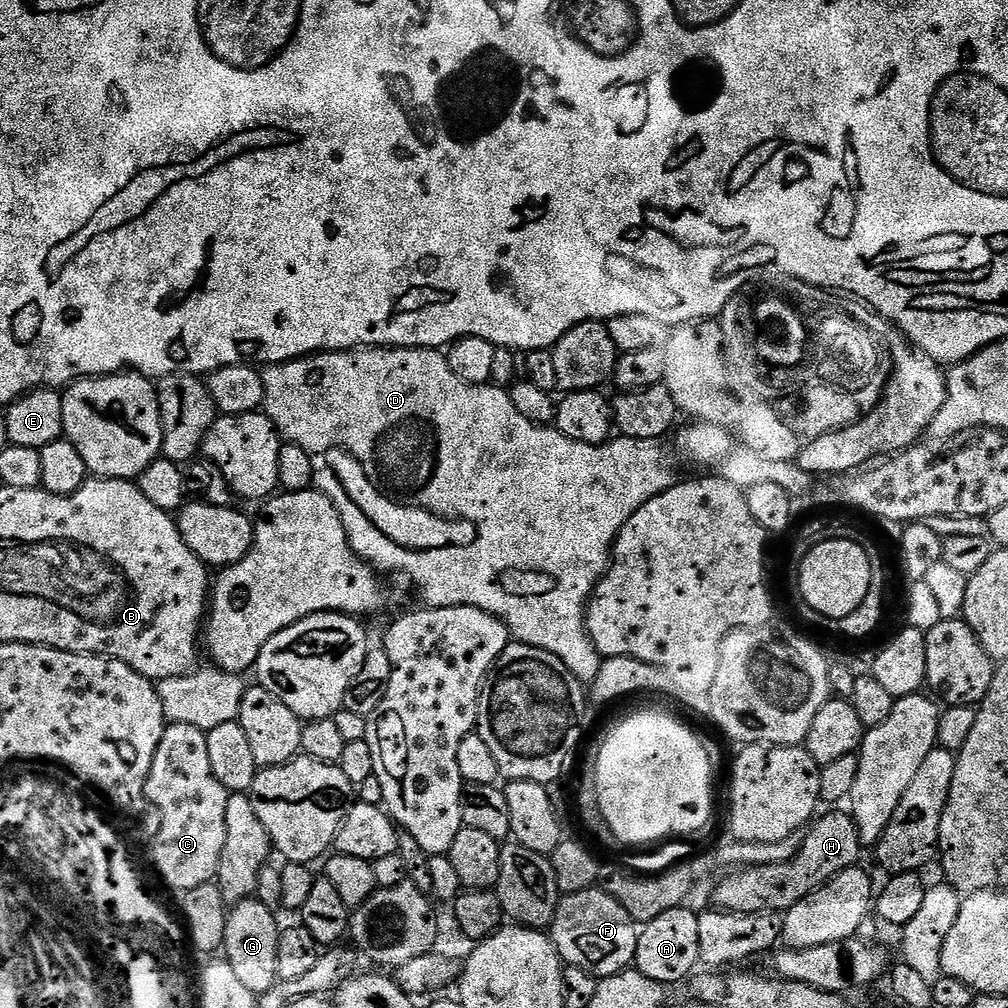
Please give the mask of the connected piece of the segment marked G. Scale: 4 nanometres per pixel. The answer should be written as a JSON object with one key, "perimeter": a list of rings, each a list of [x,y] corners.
{"perimeter":[[[255,898],[240,901],[228,913],[226,934],[224,935],[223,955],[228,961],[234,978],[238,978],[248,989],[257,994],[270,990],[277,982],[278,942],[282,931],[276,925],[273,909],[262,906]]]}

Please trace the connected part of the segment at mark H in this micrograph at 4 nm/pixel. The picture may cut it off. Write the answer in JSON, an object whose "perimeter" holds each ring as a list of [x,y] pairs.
{"perimeter":[[[828,810],[824,817],[821,815],[808,828],[805,844],[789,861],[776,865],[737,867],[729,871],[727,873],[729,876],[716,888],[715,907],[726,912],[742,914],[755,912],[783,914],[798,902],[802,902],[802,898],[806,898],[814,890],[818,890],[823,884],[828,884],[842,870],[857,867],[861,863],[860,851],[862,851],[858,830],[851,815],[847,811],[840,811],[844,810]]]}

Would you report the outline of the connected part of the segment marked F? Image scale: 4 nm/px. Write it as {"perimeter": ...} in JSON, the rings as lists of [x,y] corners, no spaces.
{"perimeter":[[[593,886],[581,892],[567,893],[556,905],[556,916],[550,925],[552,944],[561,961],[569,968],[586,970],[597,978],[613,976],[633,967],[638,946],[636,921],[614,902],[608,892]]]}

